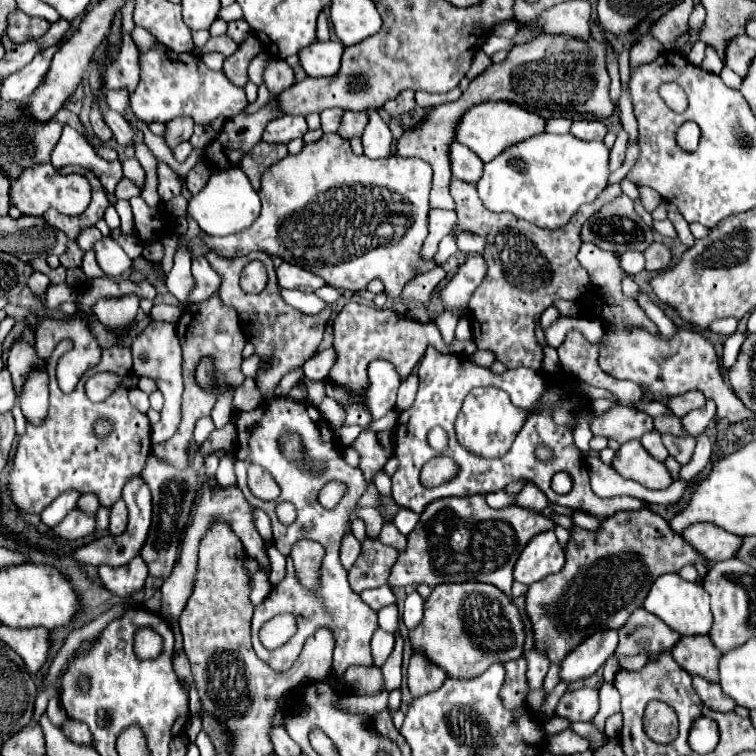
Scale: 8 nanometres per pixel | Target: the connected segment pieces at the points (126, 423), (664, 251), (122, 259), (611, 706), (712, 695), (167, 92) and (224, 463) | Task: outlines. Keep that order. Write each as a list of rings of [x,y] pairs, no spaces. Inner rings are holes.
[[[63,340],[51,354],[51,358],[47,360],[47,373],[49,376],[49,410],[48,416],[41,426],[33,426],[27,423],[25,434],[19,439],[17,445],[17,452],[15,452],[15,462],[13,462],[13,472],[9,476],[9,488],[11,488],[11,496],[13,496],[13,502],[25,510],[25,512],[35,512],[39,514],[45,506],[49,506],[59,494],[63,494],[65,490],[79,490],[79,492],[95,492],[99,496],[99,502],[101,506],[113,506],[119,498],[121,498],[121,488],[125,484],[125,480],[129,476],[135,476],[143,470],[143,464],[145,464],[145,458],[149,456],[151,452],[151,422],[147,418],[147,414],[141,414],[139,410],[135,410],[129,400],[127,400],[127,390],[117,390],[115,394],[111,394],[105,402],[101,404],[91,404],[85,396],[85,382],[87,378],[93,374],[93,372],[99,372],[99,370],[111,370],[115,374],[129,374],[131,372],[131,350],[127,346],[113,346],[113,348],[107,348],[103,350],[103,356],[101,356],[101,362],[97,364],[97,368],[93,370],[87,370],[77,388],[69,394],[65,394],[63,390],[59,390],[57,386],[57,376],[55,376],[55,366],[57,366],[57,360],[67,352],[71,350],[71,342],[69,340]],[[97,420],[107,420],[113,424],[113,432],[109,432],[105,438],[99,438],[93,430],[95,422]]]
[[[653,242],[647,250],[645,250],[645,260],[647,260],[647,270],[651,272],[663,272],[667,268],[671,268],[673,264],[673,254],[665,244]]]
[[[105,236],[93,248],[97,252],[97,262],[99,262],[101,270],[109,278],[119,278],[133,270],[133,260],[123,252],[123,248],[117,242],[113,242],[111,236]]]
[[[603,684],[599,688],[599,694],[601,694],[601,708],[591,722],[597,722],[597,726],[601,726],[601,730],[605,730],[605,718],[609,714],[619,712],[619,692],[615,690],[613,684]]]
[[[693,676],[693,688],[699,694],[701,702],[711,708],[711,710],[719,710],[719,712],[731,712],[735,708],[735,702],[729,702],[727,696],[723,696],[721,686],[715,682],[707,682],[701,676]]]
[[[163,44],[139,56],[141,80],[133,92],[133,112],[139,120],[169,122],[177,116],[191,116],[195,122],[211,122],[217,116],[233,118],[247,108],[245,90],[231,84],[223,72],[209,70],[199,56],[175,54]]]
[[[226,454],[220,459],[216,479],[223,487],[236,485],[234,465],[235,458],[231,454]]]

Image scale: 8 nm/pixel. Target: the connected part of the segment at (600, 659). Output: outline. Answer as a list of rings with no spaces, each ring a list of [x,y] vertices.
[[[615,630],[593,634],[581,646],[577,646],[577,650],[569,654],[569,658],[565,658],[559,670],[561,682],[575,682],[589,678],[607,662],[609,656],[613,656],[615,648],[617,648]]]

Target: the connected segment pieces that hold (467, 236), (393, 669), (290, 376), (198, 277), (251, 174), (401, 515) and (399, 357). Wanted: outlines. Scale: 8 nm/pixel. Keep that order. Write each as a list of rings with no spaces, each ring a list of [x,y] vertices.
[[[462,232],[457,236],[458,249],[468,254],[482,254],[485,248],[485,241],[479,235],[471,232]]]
[[[395,632],[395,648],[387,658],[387,662],[381,666],[387,692],[397,690],[401,686],[401,656],[403,656],[403,640],[401,640],[401,634]]]
[[[300,366],[286,374],[281,379],[275,390],[276,397],[287,396],[292,387],[295,386],[303,376],[303,366]]]
[[[197,256],[193,258],[193,266],[191,266],[191,272],[193,272],[193,288],[189,292],[189,304],[193,302],[203,302],[205,298],[209,298],[213,292],[219,290],[219,276],[217,272],[209,266],[209,262],[203,258],[203,256]]]
[[[259,142],[243,160],[241,160],[241,170],[247,174],[251,186],[255,190],[261,188],[261,176],[265,170],[269,170],[277,160],[285,158],[289,152],[287,152],[287,146],[273,146],[273,144],[267,144],[267,142]]]
[[[399,508],[399,512],[395,514],[395,518],[393,518],[393,524],[399,528],[399,532],[401,534],[409,534],[411,532],[411,528],[415,526],[419,522],[419,514],[417,512],[413,512],[413,510],[405,510],[405,508]]]
[[[349,302],[333,320],[335,340],[333,348],[337,350],[337,362],[329,372],[333,382],[347,386],[349,390],[365,390],[367,388],[367,364],[371,360],[387,360],[391,362],[404,381],[412,372],[419,358],[425,354],[425,346],[433,346],[439,352],[449,354],[473,354],[475,342],[459,342],[455,340],[451,348],[443,344],[439,328],[433,322],[413,322],[407,318],[397,318],[391,308],[373,308],[359,302]]]

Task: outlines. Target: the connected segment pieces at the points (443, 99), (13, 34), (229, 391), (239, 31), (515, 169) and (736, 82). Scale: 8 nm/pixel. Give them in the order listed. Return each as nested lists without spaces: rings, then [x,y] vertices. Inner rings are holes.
[[[453,88],[453,90],[445,92],[445,94],[433,94],[433,92],[425,92],[425,90],[423,92],[421,90],[415,92],[415,102],[417,102],[417,106],[423,106],[423,108],[447,104],[447,102],[457,100],[457,98],[461,98],[461,90],[459,88]]]
[[[17,10],[9,16],[9,28],[7,28],[7,36],[11,38],[11,42],[27,42],[27,40],[35,40],[39,36],[43,36],[51,24],[45,22],[43,18],[33,18],[27,16],[25,12]]]
[[[235,386],[231,388],[221,388],[219,390],[219,396],[217,396],[217,402],[215,402],[215,408],[211,412],[211,418],[215,422],[215,428],[223,428],[229,418],[231,418],[231,402],[233,402],[233,394],[235,394]]]
[[[241,18],[241,20],[233,20],[229,22],[229,28],[227,28],[227,36],[231,36],[237,44],[241,44],[249,34],[249,24]]]
[[[535,134],[487,162],[477,192],[493,212],[505,210],[541,228],[561,228],[581,204],[593,202],[607,186],[607,158],[603,142],[583,142],[571,134]]]
[[[724,66],[719,76],[728,87],[739,90],[742,78],[738,76],[735,72],[733,72],[731,69]]]

